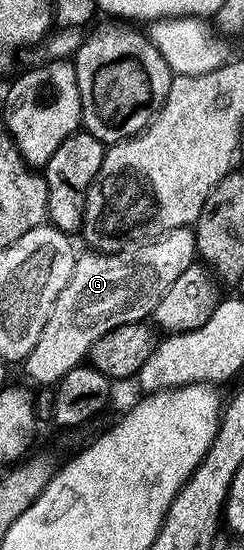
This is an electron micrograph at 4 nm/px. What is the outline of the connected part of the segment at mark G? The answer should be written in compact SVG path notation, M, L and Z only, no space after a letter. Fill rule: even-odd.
M188 227L172 229L163 237L145 240L135 247L121 248L118 253L81 252L76 258L74 271L66 287L62 287L58 299L52 304L46 327L42 327L42 335L38 335L34 351L30 351L28 358L22 362L25 375L40 385L55 386L57 381L89 356L92 345L100 336L113 331L114 327L129 325L131 321L143 322L151 318L152 310L156 308L162 295L166 295L174 279L178 279L178 275L182 275L182 271L186 271L186 267L193 265L196 260L196 235Z

